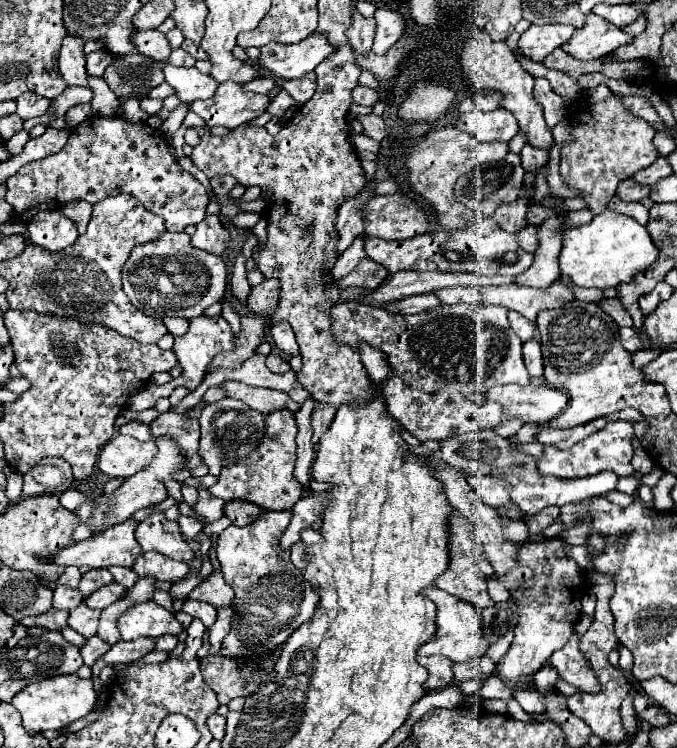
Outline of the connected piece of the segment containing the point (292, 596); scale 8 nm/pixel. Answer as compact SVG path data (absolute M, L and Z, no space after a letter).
M291 510L281 512L261 512L259 518L249 526L229 526L219 534L217 544L217 558L221 562L221 572L225 582L235 590L235 600L231 608L235 610L235 618L231 622L231 632L223 640L223 656L235 656L235 658L255 658L269 650L275 650L279 644L283 644L303 622L307 622L319 602L317 592L311 588L311 584L303 578L303 572L291 562L289 552L279 546L279 540L289 526Z

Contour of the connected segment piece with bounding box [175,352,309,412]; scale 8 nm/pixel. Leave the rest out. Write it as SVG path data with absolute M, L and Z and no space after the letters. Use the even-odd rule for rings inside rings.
M253 352L253 356L247 358L239 368L215 368L215 372L209 372L205 376L203 384L197 390L189 392L175 406L175 410L183 412L187 408L193 408L201 400L201 396L205 394L207 388L219 386L219 384L223 384L227 380L239 380L239 382L245 382L245 384L251 384L251 386L263 386L263 388L273 388L273 390L279 390L279 392L287 392L297 404L303 404L303 400L309 398L309 392L297 382L295 372L289 370L287 376L273 374L265 366L265 356L259 354L259 352Z

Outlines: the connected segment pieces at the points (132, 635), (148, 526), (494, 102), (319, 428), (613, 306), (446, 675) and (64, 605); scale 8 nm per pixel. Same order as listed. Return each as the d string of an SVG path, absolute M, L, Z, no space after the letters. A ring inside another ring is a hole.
M149 600L129 608L117 622L123 640L137 640L141 636L163 636L181 634L185 628L173 612L165 610L157 602Z
M153 512L149 518L139 522L135 538L141 544L143 552L155 550L173 560L183 560L183 562L191 562L193 558L193 552L189 550L185 538L181 536L177 522L167 520L161 512Z
M483 90L483 92L477 92L477 94L473 96L473 100L475 100L475 104L479 104L483 110L493 110L493 108L499 106L501 94L495 92L495 90Z
M323 402L317 404L317 408L313 410L313 416L311 416L311 420L313 420L313 444L317 444L319 438L327 432L335 412L337 412L337 408L333 404L323 404Z
M611 298L611 300L603 300L599 302L599 306L619 324L619 326L631 326L633 328L633 320L627 314L627 310L623 308L623 304L619 302L619 298Z
M419 656L419 664L429 670L427 678L429 690L443 690L453 684L453 670L451 670L453 662L447 660L445 656L429 656L429 658Z
M57 586L53 590L53 608L57 608L57 610L67 610L69 612L81 602L83 602L83 594L77 588Z

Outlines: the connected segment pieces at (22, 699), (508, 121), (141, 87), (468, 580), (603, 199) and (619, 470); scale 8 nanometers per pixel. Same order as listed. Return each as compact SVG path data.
M77 674L69 676L53 676L43 682L29 684L25 690L13 696L11 704L19 710L23 718L23 726L29 732L45 732L45 730L61 730L67 724L87 716L97 702L97 692L93 688L93 680L83 680Z
M475 108L467 114L461 114L455 126L479 138L481 142L493 142L493 140L509 142L519 130L515 116L505 108L497 108L493 112L483 112Z
M149 56L115 58L107 66L103 80L123 102L131 94L147 96L151 88L159 86L163 82L161 66L163 62L157 62Z
M453 512L449 530L451 530L451 544L449 544L449 548L451 548L451 560L449 560L449 568L441 576L437 576L435 586L441 588L441 590L445 590L445 592L449 592L449 594L453 594L453 596L457 596L457 598L461 598L461 600L467 600L467 602L475 604L479 610L485 610L487 606L493 604L493 600L491 600L491 596L487 592L485 574L477 566L475 528L473 528L473 524L465 516L461 516L459 512Z
M615 96L597 104L589 104L581 98L571 104L567 118L573 126L573 142L565 144L561 150L561 176L569 186L583 192L581 196L593 214L605 212L619 182L631 178L659 158L659 152L653 146L655 130L651 124L631 116Z
M617 420L609 422L603 430L591 434L589 438L577 442L575 446L561 450L553 444L543 446L541 458L537 458L537 470L541 476L559 476L559 478L585 478L599 474L603 470L611 470L617 476L631 476L635 468L631 464L633 458L633 422L631 420Z

